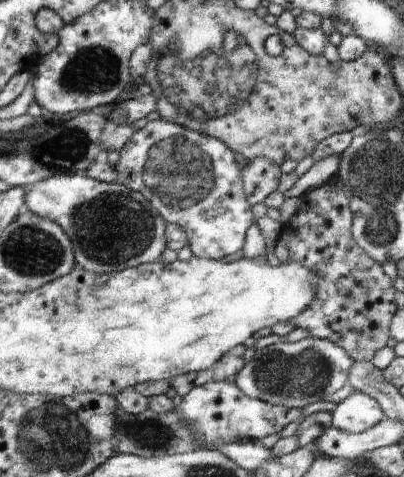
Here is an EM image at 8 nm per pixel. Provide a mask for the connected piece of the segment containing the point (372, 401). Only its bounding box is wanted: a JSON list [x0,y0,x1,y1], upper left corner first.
[332,392,384,434]

